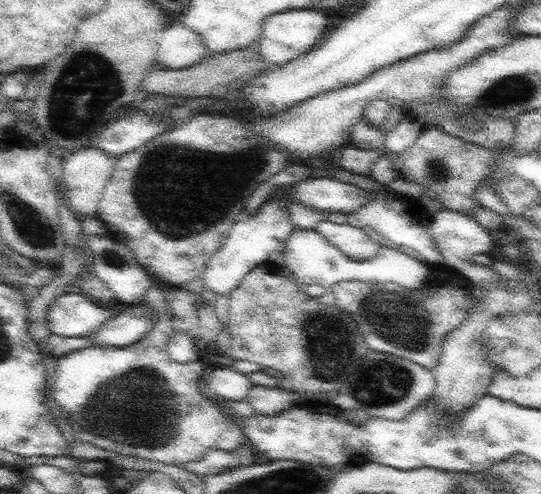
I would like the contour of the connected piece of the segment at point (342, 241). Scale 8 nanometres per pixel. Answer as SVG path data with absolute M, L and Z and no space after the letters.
M324 219L316 225L314 230L320 236L326 237L330 244L338 248L340 252L356 262L374 259L379 254L380 244L372 240L362 227L355 227L351 224L337 224Z

